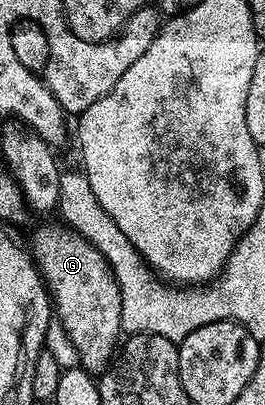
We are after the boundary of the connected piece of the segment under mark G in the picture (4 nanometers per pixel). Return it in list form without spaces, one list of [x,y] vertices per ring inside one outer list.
[[[57,223],[39,227],[31,238],[31,254],[43,281],[46,283],[48,293],[52,297],[52,305],[66,334],[72,340],[76,350],[76,357],[80,369],[92,377],[99,377],[110,365],[111,359],[117,350],[117,345],[122,333],[121,326],[121,294],[116,278],[111,275],[107,261],[91,244],[80,237],[75,231]]]

